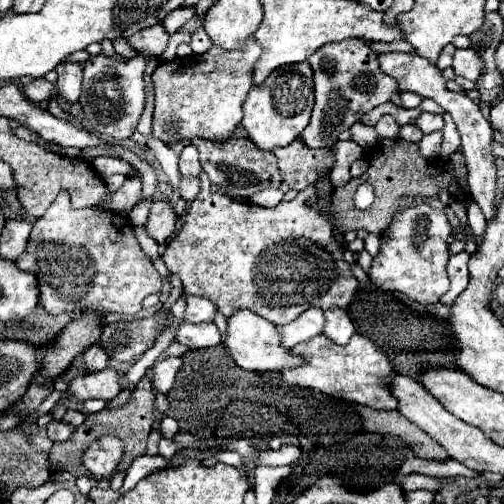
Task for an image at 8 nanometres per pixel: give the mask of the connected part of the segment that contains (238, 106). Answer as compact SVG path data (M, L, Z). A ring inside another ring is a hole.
M248 37L240 51L224 51L222 47L212 47L202 55L160 63L152 73L152 135L166 145L176 145L194 137L212 141L230 139L242 121L242 103L248 89L252 87L252 67L260 57L260 51L260 43L256 43L254 37Z

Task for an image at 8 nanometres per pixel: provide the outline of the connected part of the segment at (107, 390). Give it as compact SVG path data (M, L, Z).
M114 369L84 373L80 377L74 377L68 383L68 389L64 391L62 399L52 409L52 417L56 421L60 421L64 417L64 413L68 411L68 401L78 401L78 403L84 403L88 399L110 401L120 391L122 391L120 379L118 379L118 373Z

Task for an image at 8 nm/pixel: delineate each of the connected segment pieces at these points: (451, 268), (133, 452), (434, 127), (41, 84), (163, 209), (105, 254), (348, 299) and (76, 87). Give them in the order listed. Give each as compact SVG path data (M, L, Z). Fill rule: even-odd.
M466 251L450 257L450 261L448 261L448 277L450 277L452 285L450 285L450 291L446 291L442 295L442 299L440 299L442 303L454 303L454 299L466 289L466 285L470 281L468 259L470 259L470 253L466 253Z
M144 377L144 379L132 389L132 395L130 395L130 399L128 399L126 405L116 407L116 409L102 409L100 413L88 415L88 417L84 419L84 423L70 435L68 441L64 441L64 443L54 443L54 447L52 447L52 451L50 451L50 465L52 465L54 471L70 471L74 477L80 477L80 475L92 477L92 475L88 473L88 469L82 465L82 453L84 453L94 441L106 437L106 435L112 435L112 437L118 437L118 439L124 443L124 455L122 455L122 461L120 461L120 465L118 465L118 471L124 471L124 469L130 467L130 463L132 463L136 457L140 457L140 455L146 453L146 439L148 439L150 431L152 431L152 423L154 423L154 387L152 387L150 377Z
M422 113L418 119L416 119L416 125L424 131L424 133L432 133L432 131L438 131L442 129L444 121L442 121L442 115L434 115L434 113Z
M34 79L34 81L28 83L22 91L24 91L24 95L26 95L28 101L32 101L32 103L40 103L40 101L50 99L52 83L46 81L46 79Z
M160 199L160 201L152 203L152 211L146 221L146 231L158 243L166 243L176 231L176 221L178 221L178 215L172 209L170 201Z
M60 191L60 195L48 207L48 211L34 221L28 247L20 255L20 259L16 259L16 265L22 271L30 271L38 277L40 303L50 315L82 311L84 307L98 309L104 315L110 313L134 315L142 309L142 299L146 295L162 291L162 277L154 269L152 261L144 255L136 239L134 225L126 217L112 211L94 209L94 207L74 209L68 199L68 191Z
M202 173L200 181L202 189L192 201L182 229L168 241L162 255L168 271L182 279L182 285L190 295L210 299L220 307L224 317L230 317L242 309L250 309L276 325L296 321L298 315L308 307L328 309L348 307L352 303L358 291L358 279L352 275L350 265L344 261L342 243L336 237L334 219L330 213L306 207L300 199L288 203L280 201L276 207L240 203L228 195L210 191L206 173Z
M66 63L66 65L56 67L56 71L58 71L58 81L56 81L58 95L70 105L78 103L80 87L82 87L82 67L80 67L80 63Z

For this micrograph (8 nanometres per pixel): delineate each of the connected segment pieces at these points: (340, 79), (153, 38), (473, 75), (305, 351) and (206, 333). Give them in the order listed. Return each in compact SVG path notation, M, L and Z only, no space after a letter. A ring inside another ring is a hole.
M342 39L340 43L328 43L308 57L314 71L316 105L308 127L302 131L304 143L312 149L336 143L338 135L350 129L366 111L380 103L392 101L392 95L400 93L396 79L380 73L378 55L362 39Z
M158 23L158 25L152 25L152 27L144 29L144 31L138 31L128 41L140 53L162 55L166 45L168 45L168 41L170 41L170 33L164 29L164 25Z
M456 49L452 67L458 77L466 77L470 81L476 81L482 75L484 61L478 55L478 51L474 51L474 49Z
M316 335L314 339L300 343L292 349L296 355L302 355L308 363L302 367L282 371L288 385L310 387L332 397L356 401L372 409L396 409L396 397L392 395L390 381L396 377L394 363L380 351L368 337L352 335L348 345L336 345L326 335Z
M182 323L176 341L186 345L188 349L200 349L220 345L222 337L214 323Z

